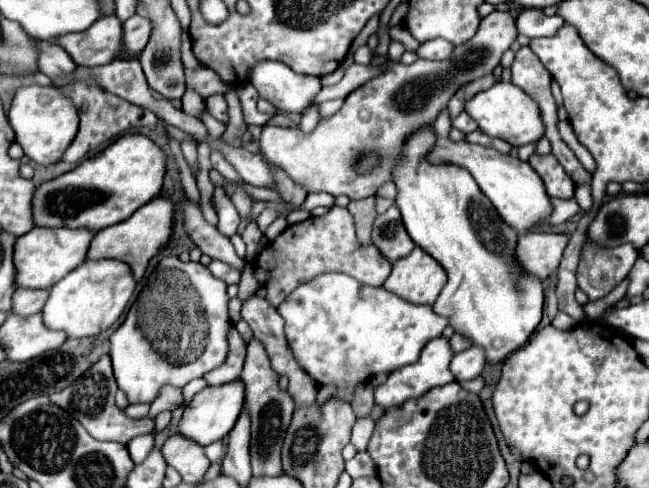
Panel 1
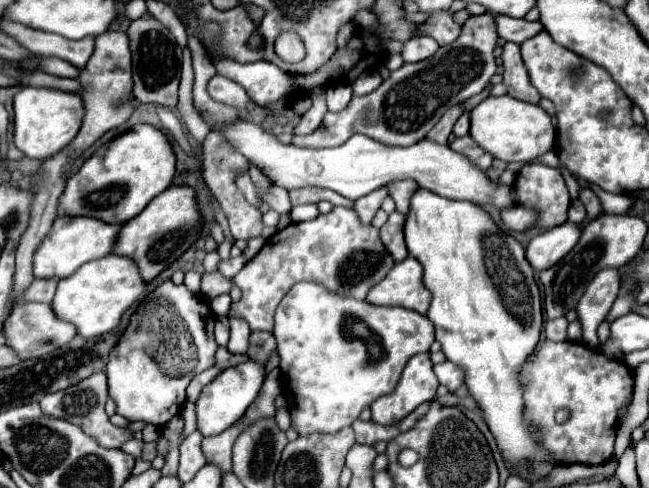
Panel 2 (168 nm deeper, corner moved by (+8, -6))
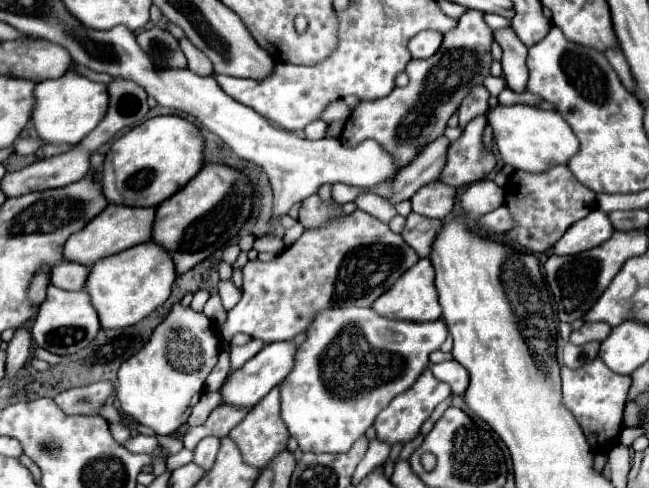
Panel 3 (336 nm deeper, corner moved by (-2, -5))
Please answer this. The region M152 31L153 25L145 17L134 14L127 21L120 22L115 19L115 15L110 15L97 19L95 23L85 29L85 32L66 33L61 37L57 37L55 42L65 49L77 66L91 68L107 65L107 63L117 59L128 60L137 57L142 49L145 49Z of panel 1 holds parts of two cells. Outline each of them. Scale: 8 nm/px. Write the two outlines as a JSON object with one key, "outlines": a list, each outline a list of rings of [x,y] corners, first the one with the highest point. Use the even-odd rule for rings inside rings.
{"outlines":[[[[137,14],[122,22],[122,42],[126,49],[126,60],[137,57],[149,42],[153,25],[150,20]]],[[[115,15],[100,17],[85,32],[66,33],[57,37],[56,44],[73,58],[77,66],[97,67],[117,59],[126,60],[122,42],[122,22]]]]}

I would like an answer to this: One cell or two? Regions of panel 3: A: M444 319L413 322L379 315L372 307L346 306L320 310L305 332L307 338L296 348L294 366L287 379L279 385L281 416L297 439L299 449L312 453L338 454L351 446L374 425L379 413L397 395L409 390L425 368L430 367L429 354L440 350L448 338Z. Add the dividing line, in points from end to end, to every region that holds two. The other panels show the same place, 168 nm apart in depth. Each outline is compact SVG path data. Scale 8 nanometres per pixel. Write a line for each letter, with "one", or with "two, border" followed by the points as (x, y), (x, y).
A: one

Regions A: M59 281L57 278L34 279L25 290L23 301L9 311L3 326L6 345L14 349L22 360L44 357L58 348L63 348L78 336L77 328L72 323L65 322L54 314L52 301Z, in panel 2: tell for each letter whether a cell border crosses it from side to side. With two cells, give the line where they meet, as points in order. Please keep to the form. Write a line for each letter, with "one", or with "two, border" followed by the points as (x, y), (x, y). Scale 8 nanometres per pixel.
A: two, border (23, 301), (48, 302), (51, 304)

